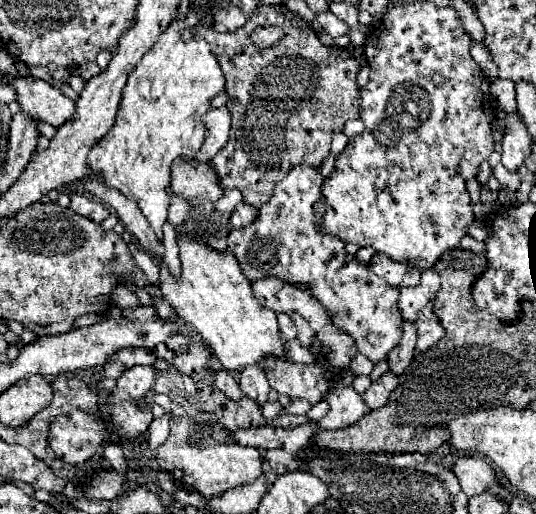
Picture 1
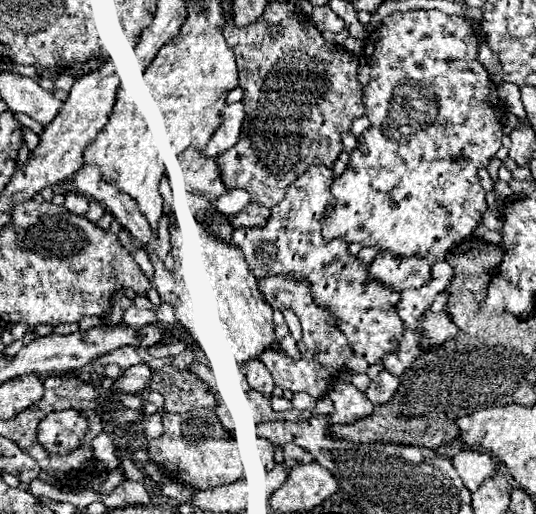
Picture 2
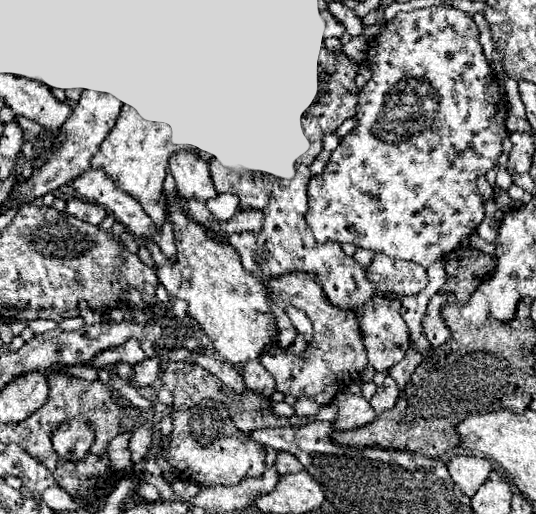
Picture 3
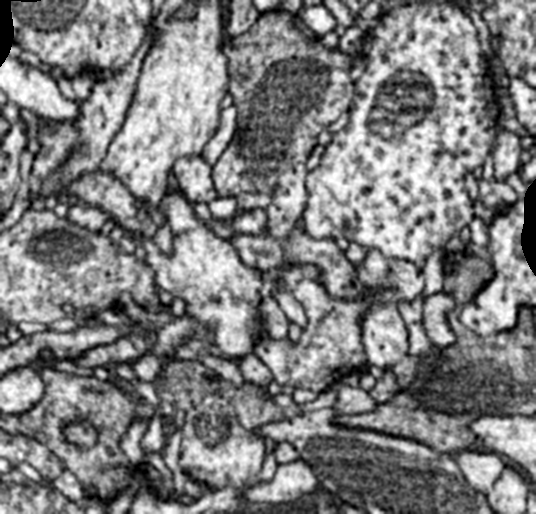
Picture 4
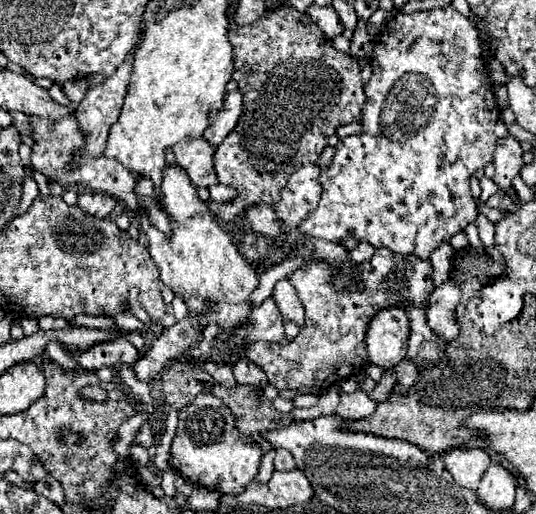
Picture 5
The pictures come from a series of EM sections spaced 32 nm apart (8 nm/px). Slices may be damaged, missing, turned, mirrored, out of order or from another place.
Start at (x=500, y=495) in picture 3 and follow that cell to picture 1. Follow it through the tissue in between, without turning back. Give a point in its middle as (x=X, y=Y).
(x=484, y=510)

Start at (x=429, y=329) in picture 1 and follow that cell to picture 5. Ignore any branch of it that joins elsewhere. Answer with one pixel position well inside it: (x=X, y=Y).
(x=441, y=309)

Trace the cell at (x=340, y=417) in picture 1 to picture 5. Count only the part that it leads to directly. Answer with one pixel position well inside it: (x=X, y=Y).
(x=354, y=407)

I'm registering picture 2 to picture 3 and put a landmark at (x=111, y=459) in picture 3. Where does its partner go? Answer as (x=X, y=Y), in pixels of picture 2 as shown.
(x=98, y=453)

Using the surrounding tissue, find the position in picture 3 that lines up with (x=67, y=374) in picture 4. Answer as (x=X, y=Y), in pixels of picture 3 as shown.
(x=73, y=376)

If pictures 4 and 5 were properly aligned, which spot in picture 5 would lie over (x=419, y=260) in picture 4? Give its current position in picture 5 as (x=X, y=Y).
(x=425, y=257)

